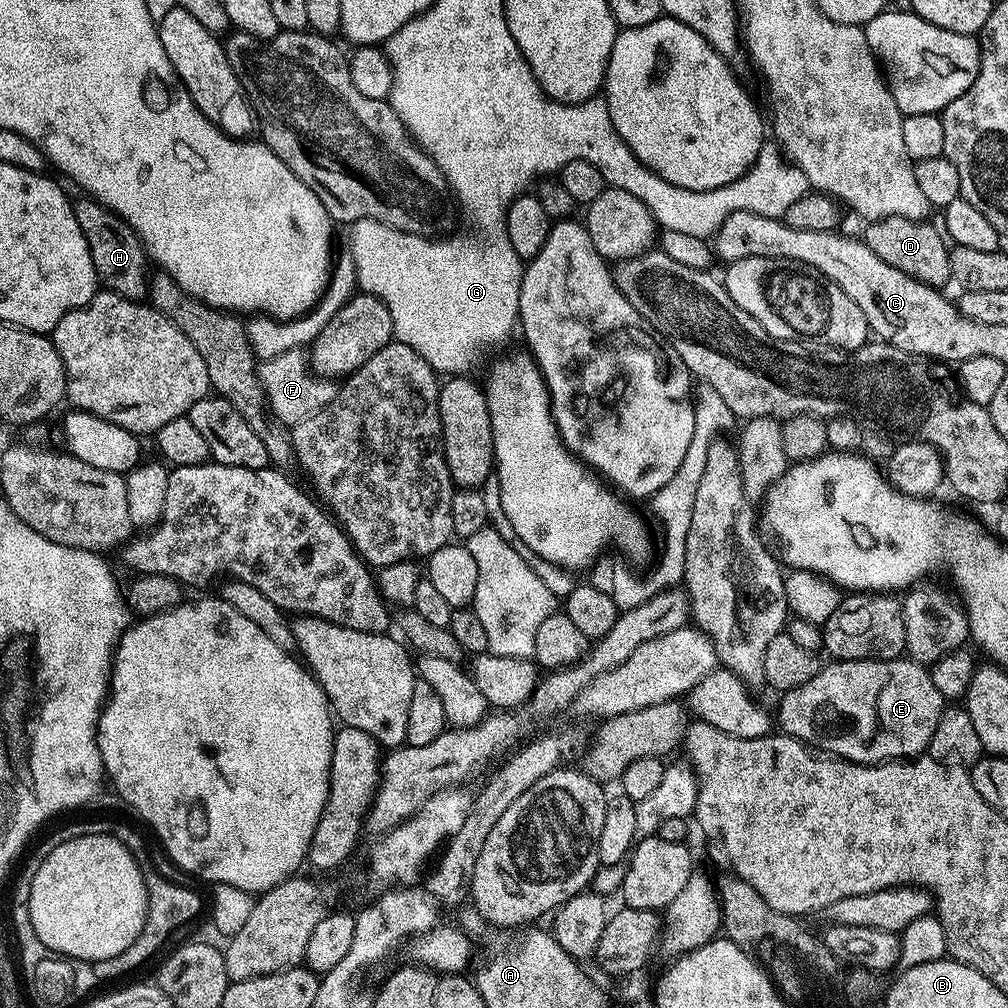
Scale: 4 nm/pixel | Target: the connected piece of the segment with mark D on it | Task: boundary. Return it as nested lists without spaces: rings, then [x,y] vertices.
[[[891,216],[881,220],[867,221],[863,227],[864,244],[870,246],[871,252],[878,254],[878,258],[882,258],[886,266],[894,266],[894,270],[902,270],[902,274],[937,290],[943,289],[945,287],[943,284],[952,280],[950,258],[948,257],[949,245],[941,229],[937,225],[936,229],[932,222]]]

